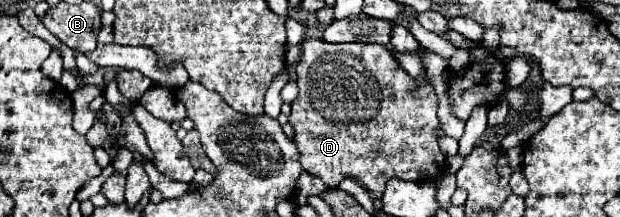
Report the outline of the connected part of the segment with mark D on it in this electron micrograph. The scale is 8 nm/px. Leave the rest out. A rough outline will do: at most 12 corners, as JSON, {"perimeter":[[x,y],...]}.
{"perimeter":[[302,42],[288,118],[326,186],[444,172],[438,100],[386,46]]}

